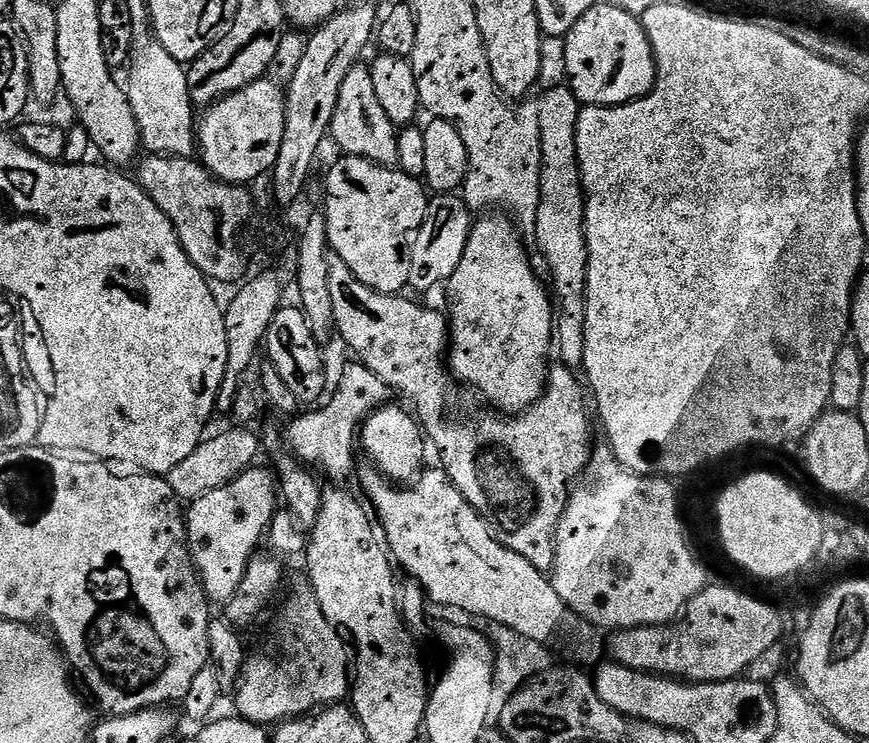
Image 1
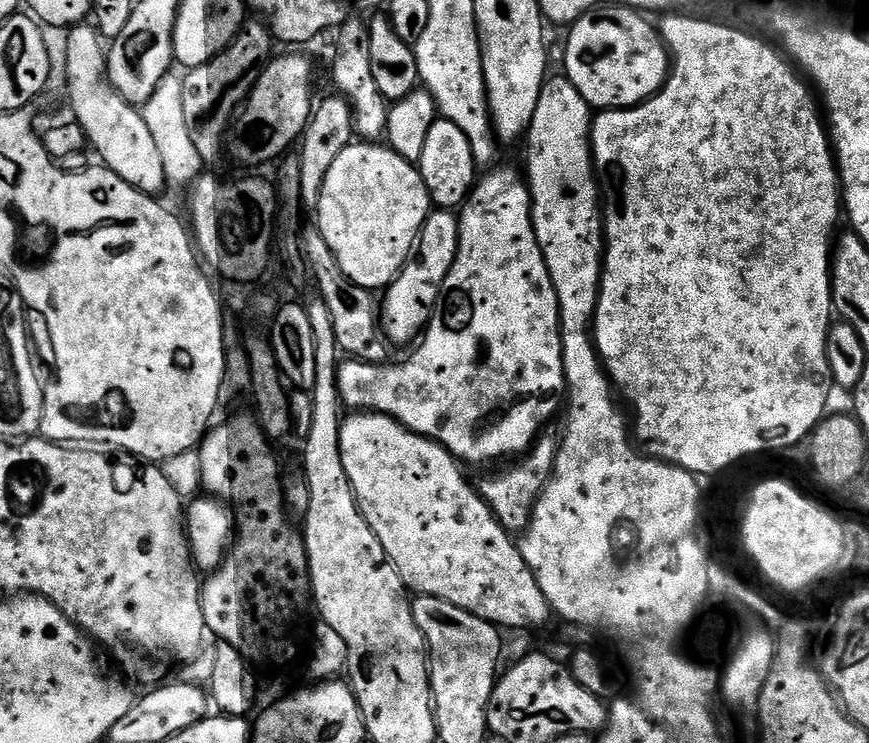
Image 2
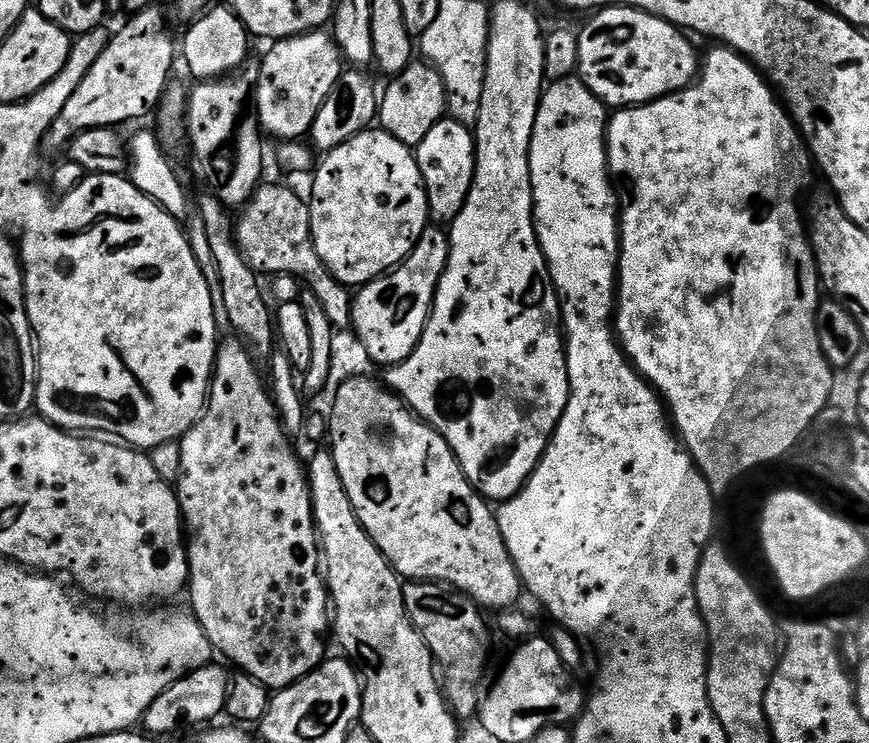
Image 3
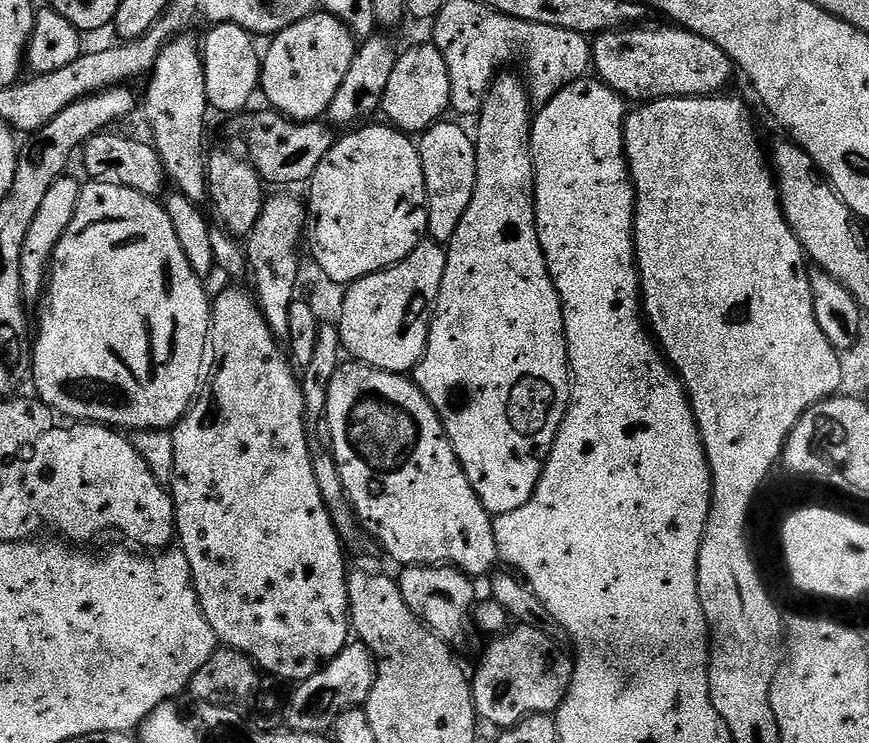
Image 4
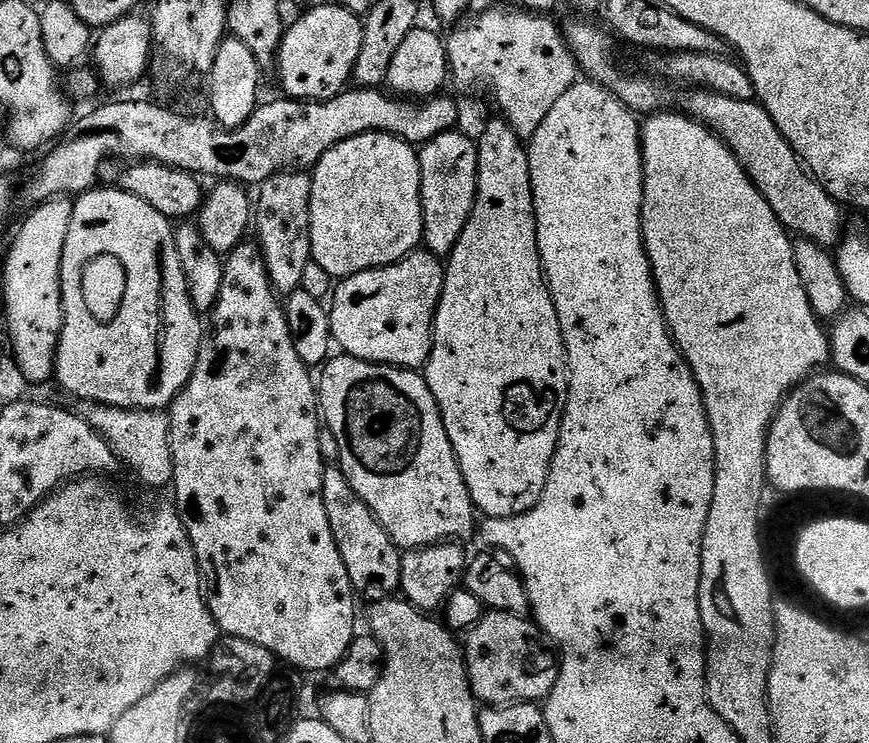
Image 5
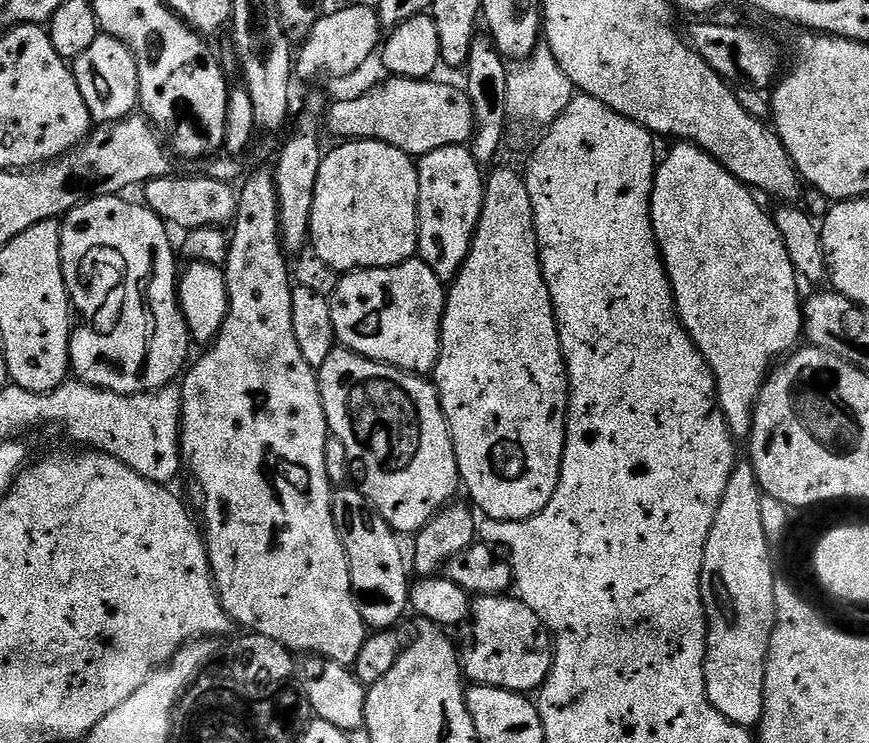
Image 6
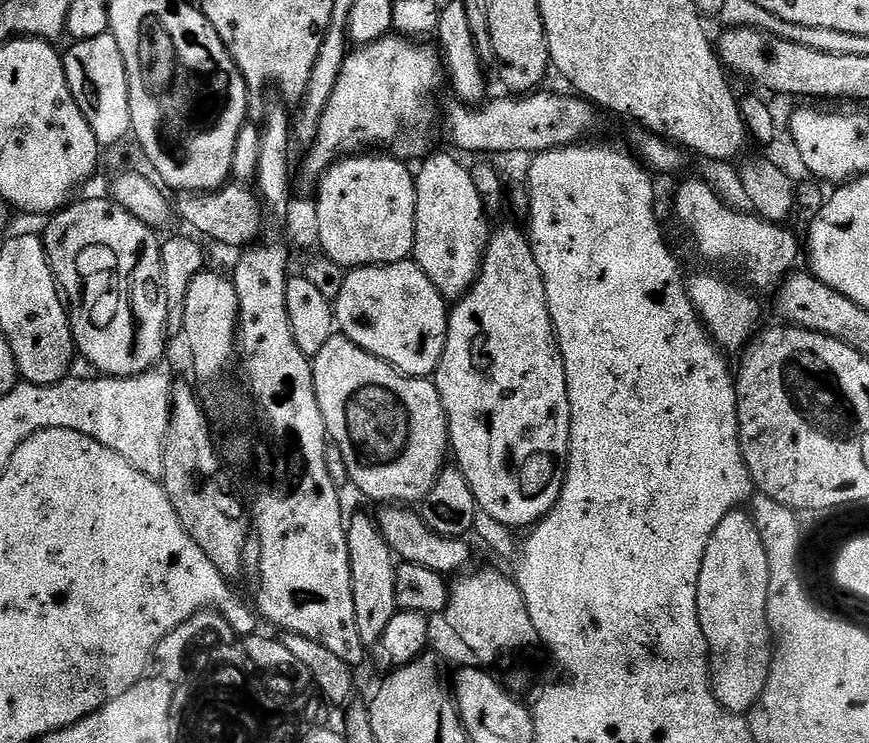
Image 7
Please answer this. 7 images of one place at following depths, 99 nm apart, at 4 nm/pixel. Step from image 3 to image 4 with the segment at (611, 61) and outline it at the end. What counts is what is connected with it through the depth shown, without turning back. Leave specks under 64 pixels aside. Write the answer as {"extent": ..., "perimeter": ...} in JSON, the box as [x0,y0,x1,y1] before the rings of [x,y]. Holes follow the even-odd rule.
{"extent":[591,26,734,102],"perimeter":[[[629,26],[614,32],[601,32],[591,41],[592,68],[601,84],[608,85],[629,101],[640,100],[639,102],[670,100],[673,96],[714,96],[727,89],[724,87],[732,80],[734,65],[721,48],[714,46],[714,42],[679,26],[644,27]]]}

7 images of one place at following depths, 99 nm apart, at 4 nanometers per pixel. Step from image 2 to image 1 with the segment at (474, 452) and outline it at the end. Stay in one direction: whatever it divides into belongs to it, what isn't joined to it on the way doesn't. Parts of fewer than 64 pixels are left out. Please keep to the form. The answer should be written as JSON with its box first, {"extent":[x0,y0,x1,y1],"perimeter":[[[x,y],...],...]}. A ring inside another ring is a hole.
{"extent":[286,214,554,486],"perimeter":[[[500,214],[481,215],[472,225],[472,233],[466,242],[466,254],[462,254],[458,270],[454,270],[446,285],[450,371],[457,381],[469,380],[500,414],[526,412],[538,403],[548,384],[548,351],[554,348],[554,300],[545,281],[543,284],[536,277],[528,261],[528,252],[520,239],[521,233],[511,219]],[[351,362],[340,372],[340,381],[336,384],[336,393],[332,397],[327,397],[328,405],[325,408],[317,407],[315,410],[308,410],[305,416],[297,415],[292,421],[293,424],[286,428],[286,444],[293,456],[305,465],[311,466],[313,469],[321,468],[330,479],[333,485],[340,486],[343,480],[353,479],[354,468],[352,472],[352,440],[354,444],[354,433],[363,425],[372,413],[378,409],[385,407],[389,403],[390,389],[375,376],[370,370],[366,370],[366,366],[359,362]]]}

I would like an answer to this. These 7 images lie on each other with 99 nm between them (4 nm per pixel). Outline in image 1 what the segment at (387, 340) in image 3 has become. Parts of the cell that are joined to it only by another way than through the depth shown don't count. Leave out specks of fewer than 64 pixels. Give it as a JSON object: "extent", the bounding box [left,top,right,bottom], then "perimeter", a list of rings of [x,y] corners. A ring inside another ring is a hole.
{"extent":[409,194,474,288],"perimeter":[[[436,194],[429,199],[424,224],[412,244],[412,265],[409,285],[416,288],[432,288],[435,284],[447,285],[448,280],[458,270],[462,254],[466,254],[466,242],[472,233],[474,213],[463,195]]]}

